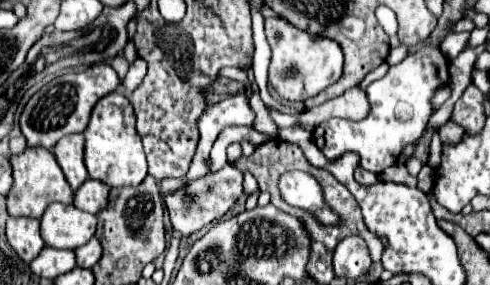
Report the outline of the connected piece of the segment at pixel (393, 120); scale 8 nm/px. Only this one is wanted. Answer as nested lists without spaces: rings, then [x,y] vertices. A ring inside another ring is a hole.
[[[424,46],[422,50],[410,54],[408,58],[404,58],[400,64],[396,66],[390,66],[388,74],[380,80],[374,80],[366,86],[366,94],[368,94],[368,100],[370,100],[370,114],[368,118],[360,120],[360,122],[350,122],[350,120],[342,120],[342,118],[332,118],[320,126],[316,126],[314,130],[314,142],[316,146],[322,150],[322,154],[328,158],[328,160],[338,160],[340,156],[344,156],[344,152],[356,152],[360,156],[360,166],[366,168],[368,172],[374,172],[374,174],[382,174],[388,166],[392,166],[400,152],[408,146],[408,144],[414,144],[422,132],[426,130],[426,124],[428,124],[428,118],[432,116],[432,106],[430,106],[430,98],[434,96],[434,92],[442,86],[442,84],[448,84],[448,60],[446,56],[440,52],[438,46]]]

